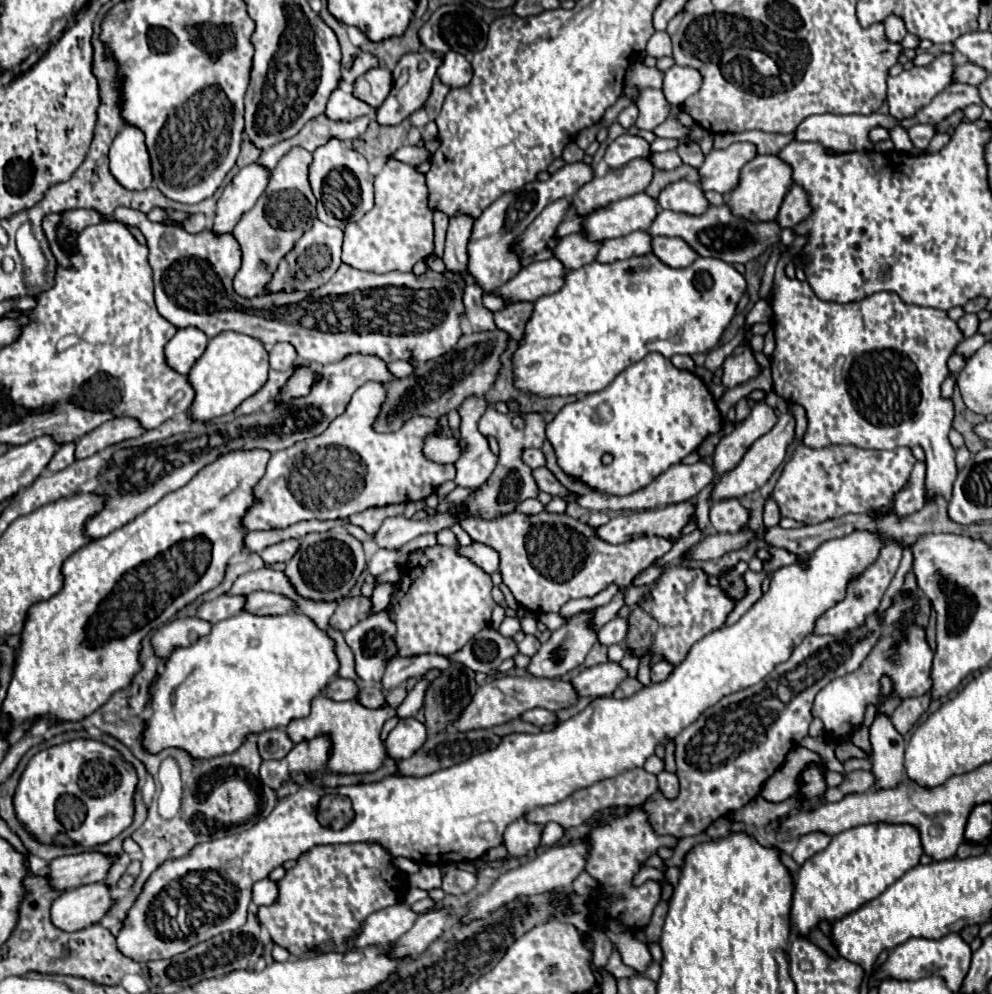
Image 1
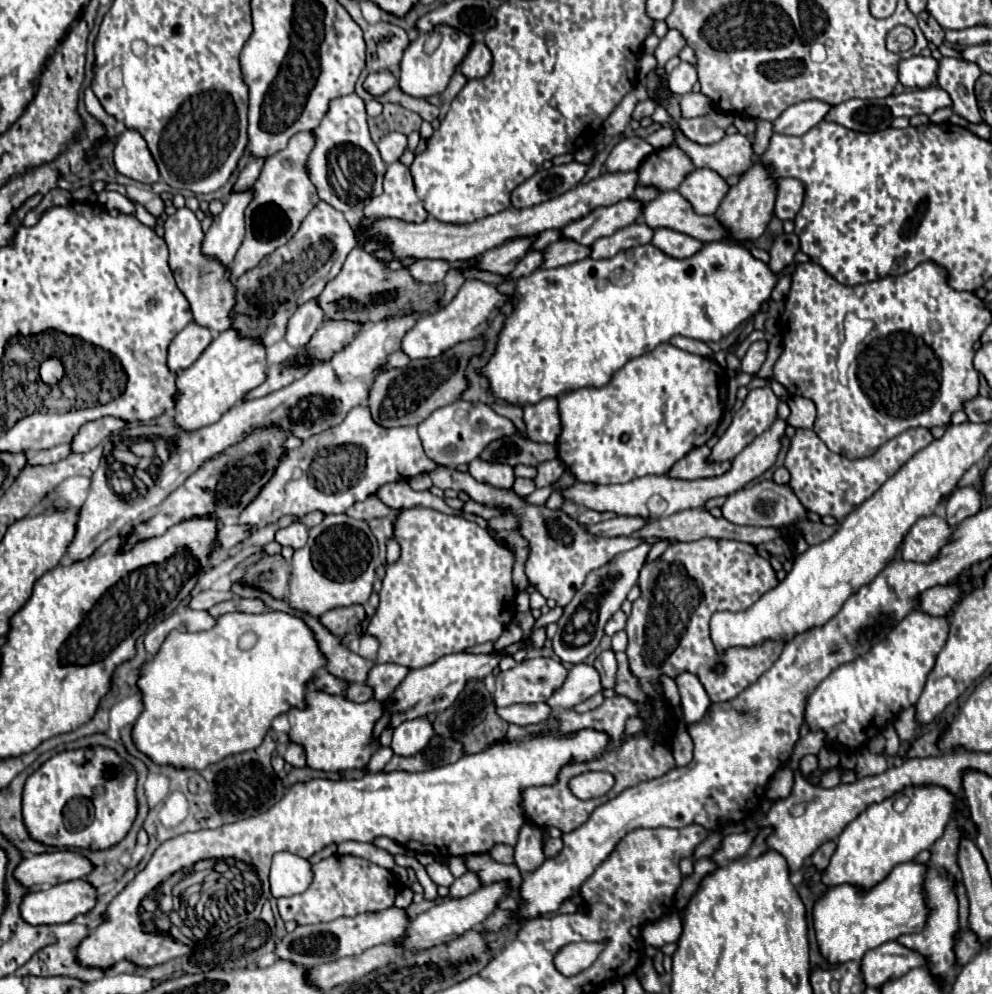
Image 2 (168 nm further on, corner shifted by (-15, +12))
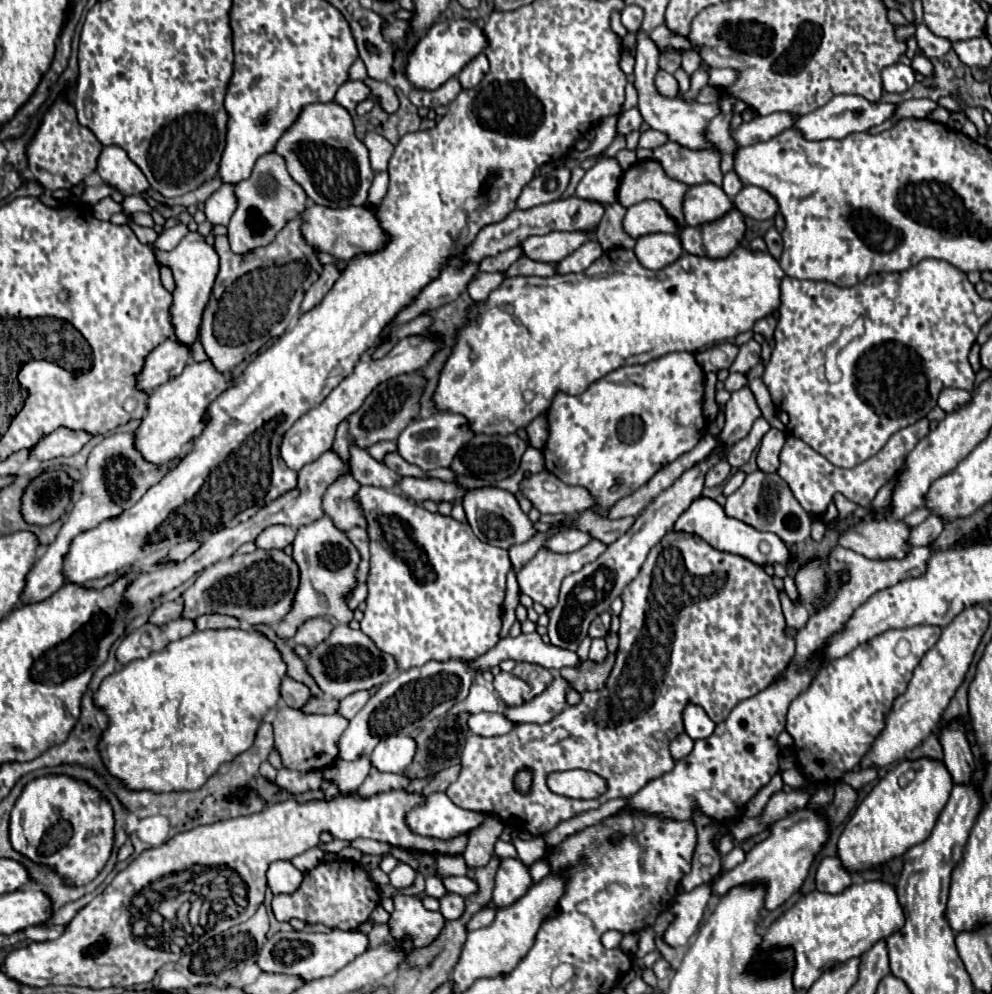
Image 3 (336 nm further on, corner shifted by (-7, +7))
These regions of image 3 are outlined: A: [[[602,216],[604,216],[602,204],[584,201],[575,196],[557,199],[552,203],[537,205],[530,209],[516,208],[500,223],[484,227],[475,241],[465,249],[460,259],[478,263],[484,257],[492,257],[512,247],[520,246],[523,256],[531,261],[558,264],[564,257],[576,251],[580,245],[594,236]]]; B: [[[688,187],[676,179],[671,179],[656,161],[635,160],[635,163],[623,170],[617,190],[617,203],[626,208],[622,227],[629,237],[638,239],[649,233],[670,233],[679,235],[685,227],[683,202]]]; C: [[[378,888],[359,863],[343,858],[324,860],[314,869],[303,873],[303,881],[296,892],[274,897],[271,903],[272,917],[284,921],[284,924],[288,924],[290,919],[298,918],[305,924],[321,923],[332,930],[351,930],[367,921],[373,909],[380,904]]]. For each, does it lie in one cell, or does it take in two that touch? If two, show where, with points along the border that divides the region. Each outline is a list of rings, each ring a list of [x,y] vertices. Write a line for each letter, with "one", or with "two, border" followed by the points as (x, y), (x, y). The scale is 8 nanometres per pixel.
A: two, border (593, 235), (582, 231), (553, 230), (541, 235), (532, 234), (526, 236), (519, 245)
B: two, border (626, 208), (641, 200), (655, 200), (680, 230)
C: one

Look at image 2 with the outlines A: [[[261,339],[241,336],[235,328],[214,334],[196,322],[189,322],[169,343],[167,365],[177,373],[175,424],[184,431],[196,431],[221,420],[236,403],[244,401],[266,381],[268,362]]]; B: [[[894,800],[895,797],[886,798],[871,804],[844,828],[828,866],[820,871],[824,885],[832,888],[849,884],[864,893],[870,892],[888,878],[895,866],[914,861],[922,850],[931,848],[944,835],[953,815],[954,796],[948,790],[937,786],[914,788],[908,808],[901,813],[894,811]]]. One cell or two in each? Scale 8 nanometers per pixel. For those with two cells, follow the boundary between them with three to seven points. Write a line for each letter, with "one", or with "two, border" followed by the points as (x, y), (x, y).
A: two, border (214, 334), (197, 358), (188, 367), (181, 369), (177, 373)
B: one

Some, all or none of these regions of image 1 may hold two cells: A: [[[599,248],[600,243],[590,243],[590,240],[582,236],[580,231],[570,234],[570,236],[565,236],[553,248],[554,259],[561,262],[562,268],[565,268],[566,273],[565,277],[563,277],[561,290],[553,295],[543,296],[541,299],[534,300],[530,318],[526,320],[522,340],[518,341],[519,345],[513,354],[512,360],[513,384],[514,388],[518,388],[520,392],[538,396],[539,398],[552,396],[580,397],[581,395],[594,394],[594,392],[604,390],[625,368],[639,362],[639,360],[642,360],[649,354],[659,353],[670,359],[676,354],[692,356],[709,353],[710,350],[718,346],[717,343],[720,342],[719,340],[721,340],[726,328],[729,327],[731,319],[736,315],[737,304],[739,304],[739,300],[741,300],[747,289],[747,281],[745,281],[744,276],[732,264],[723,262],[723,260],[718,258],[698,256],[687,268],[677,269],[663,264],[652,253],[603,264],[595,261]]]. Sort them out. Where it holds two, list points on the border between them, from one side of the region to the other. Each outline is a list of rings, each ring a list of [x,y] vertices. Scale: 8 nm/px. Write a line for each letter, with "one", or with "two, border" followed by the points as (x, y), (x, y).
A: two, border (594, 261), (586, 263), (577, 269), (566, 271)

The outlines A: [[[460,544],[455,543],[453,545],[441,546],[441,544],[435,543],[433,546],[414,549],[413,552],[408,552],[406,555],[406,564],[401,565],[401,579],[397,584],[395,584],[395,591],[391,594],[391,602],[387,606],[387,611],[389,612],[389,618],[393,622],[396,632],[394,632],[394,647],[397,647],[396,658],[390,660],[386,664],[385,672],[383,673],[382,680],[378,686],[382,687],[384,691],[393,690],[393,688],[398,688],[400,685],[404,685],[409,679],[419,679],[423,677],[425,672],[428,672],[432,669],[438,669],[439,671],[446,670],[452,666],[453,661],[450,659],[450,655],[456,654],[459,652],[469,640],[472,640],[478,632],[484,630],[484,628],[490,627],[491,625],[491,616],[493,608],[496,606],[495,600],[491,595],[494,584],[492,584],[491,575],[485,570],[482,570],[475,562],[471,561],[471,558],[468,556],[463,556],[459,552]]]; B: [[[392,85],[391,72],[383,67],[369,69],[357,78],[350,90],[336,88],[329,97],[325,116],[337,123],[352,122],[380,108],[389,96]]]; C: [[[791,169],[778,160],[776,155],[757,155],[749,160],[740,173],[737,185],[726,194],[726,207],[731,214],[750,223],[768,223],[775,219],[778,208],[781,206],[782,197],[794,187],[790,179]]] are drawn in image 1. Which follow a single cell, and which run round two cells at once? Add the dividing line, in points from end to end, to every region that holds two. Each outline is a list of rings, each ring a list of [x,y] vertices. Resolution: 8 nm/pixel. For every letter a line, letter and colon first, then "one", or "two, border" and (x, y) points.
A: two, border (449, 657), (437, 654), (421, 654), (411, 658), (396, 658)
B: two, border (350, 89), (357, 98), (364, 101), (373, 110)
C: one

